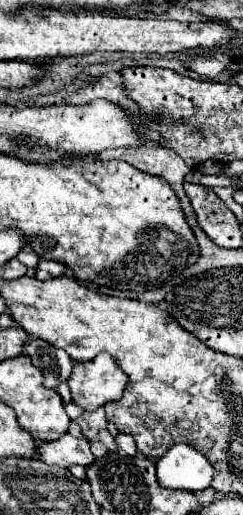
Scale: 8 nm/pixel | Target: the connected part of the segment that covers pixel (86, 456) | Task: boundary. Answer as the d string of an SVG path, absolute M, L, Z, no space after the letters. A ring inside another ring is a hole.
M63 434L55 442L39 444L39 460L61 468L71 468L73 464L89 466L95 456L89 450L89 440L85 440L83 436L75 438L71 434Z

